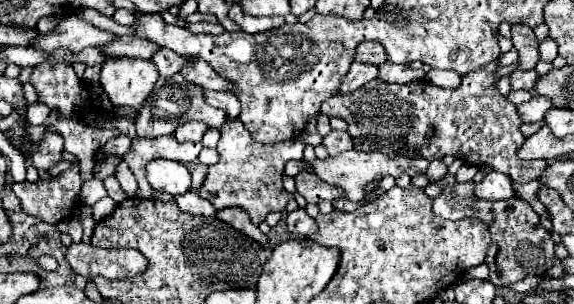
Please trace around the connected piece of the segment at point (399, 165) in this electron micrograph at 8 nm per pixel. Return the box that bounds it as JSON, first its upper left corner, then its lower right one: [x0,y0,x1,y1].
[309,150,413,202]

